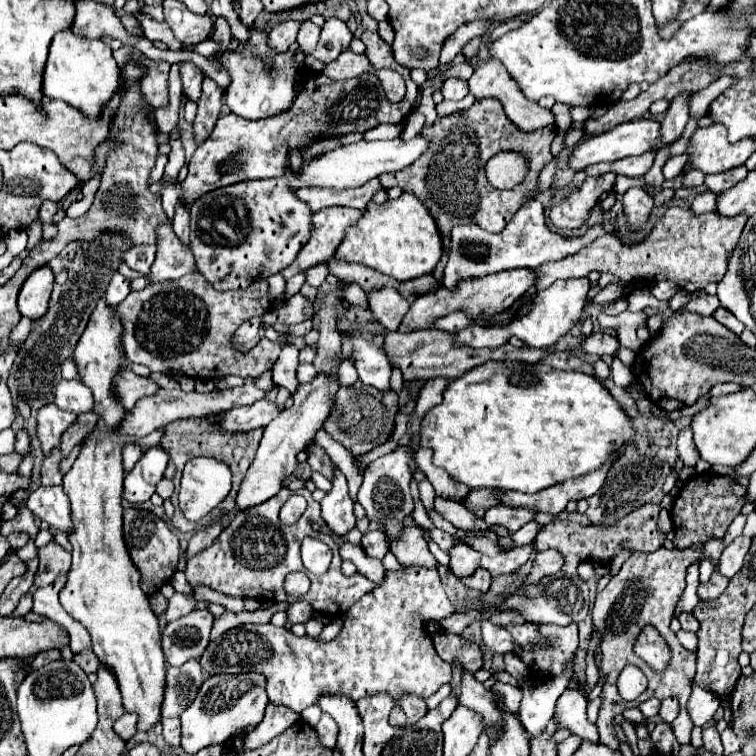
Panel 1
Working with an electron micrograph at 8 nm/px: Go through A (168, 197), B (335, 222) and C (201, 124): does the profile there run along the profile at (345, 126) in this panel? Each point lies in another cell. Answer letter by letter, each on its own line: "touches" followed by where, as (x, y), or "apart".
A: touches (179, 192)
B: apart
C: touches (210, 133)

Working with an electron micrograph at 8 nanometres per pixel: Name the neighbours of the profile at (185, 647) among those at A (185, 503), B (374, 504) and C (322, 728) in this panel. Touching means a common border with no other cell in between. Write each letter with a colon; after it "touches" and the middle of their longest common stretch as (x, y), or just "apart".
A: apart
B: apart
C: apart

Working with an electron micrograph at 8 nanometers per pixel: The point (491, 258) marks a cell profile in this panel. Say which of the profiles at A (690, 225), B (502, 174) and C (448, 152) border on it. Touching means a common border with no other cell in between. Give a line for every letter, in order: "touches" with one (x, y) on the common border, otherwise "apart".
A: touches (570, 254)
B: apart
C: touches (483, 228)

